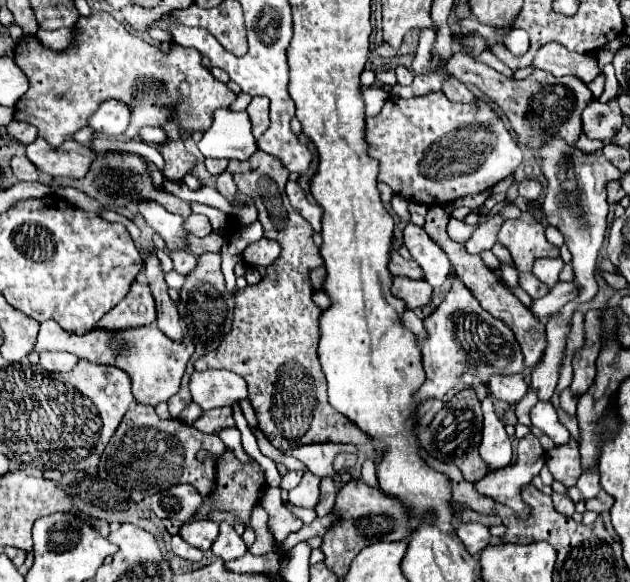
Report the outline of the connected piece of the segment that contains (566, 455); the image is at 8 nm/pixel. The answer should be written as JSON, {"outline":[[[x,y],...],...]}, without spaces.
{"outline":[[[571,439],[567,445],[555,447],[555,451],[547,453],[547,467],[553,473],[555,481],[561,481],[567,487],[573,487],[581,475],[579,461],[579,445]]]}

